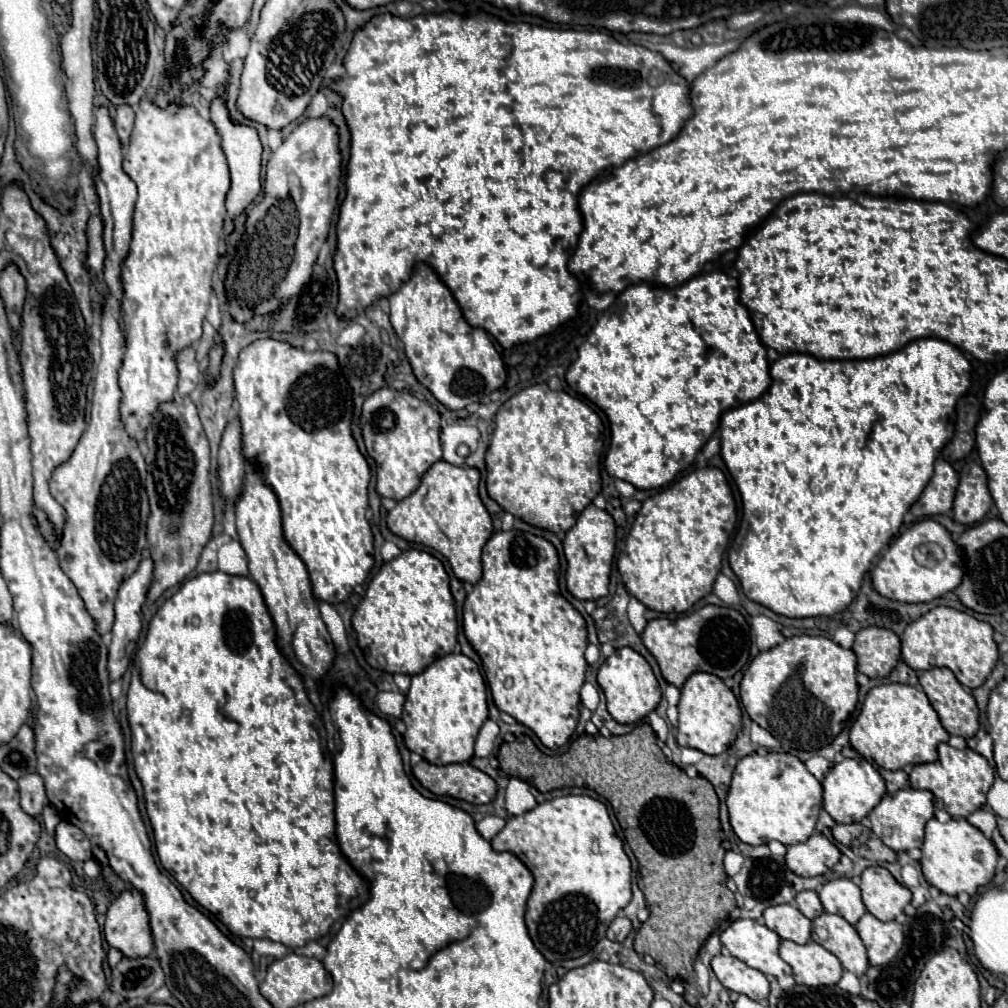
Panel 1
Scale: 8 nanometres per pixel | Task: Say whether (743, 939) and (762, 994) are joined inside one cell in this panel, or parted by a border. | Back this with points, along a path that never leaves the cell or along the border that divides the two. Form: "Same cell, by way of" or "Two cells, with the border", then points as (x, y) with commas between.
Two cells, with the border (729, 954), (737, 957), (737, 959), (741, 959), (749, 967), (758, 969), (761, 973), (768, 976)

